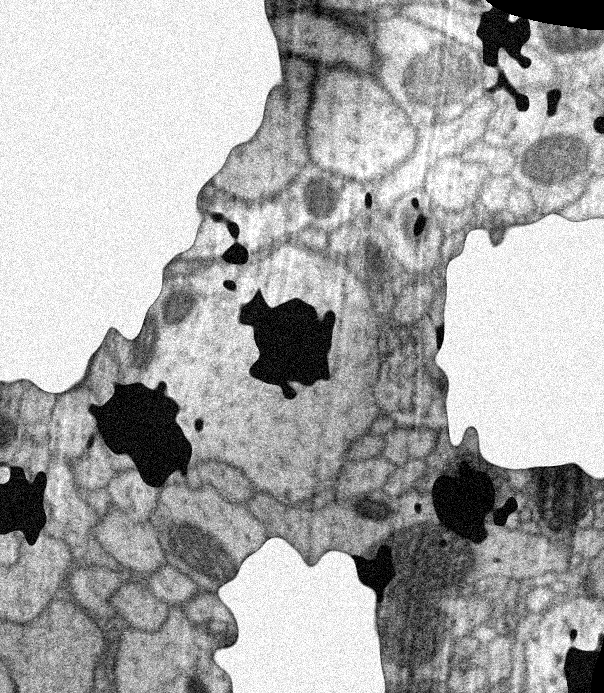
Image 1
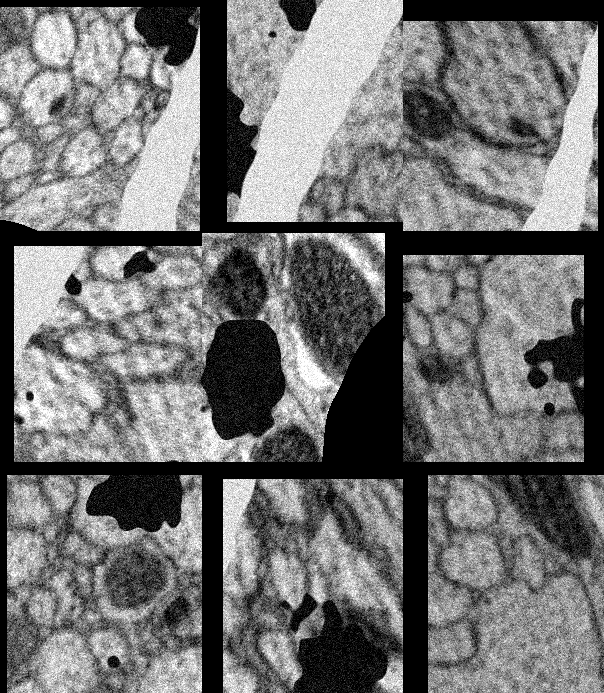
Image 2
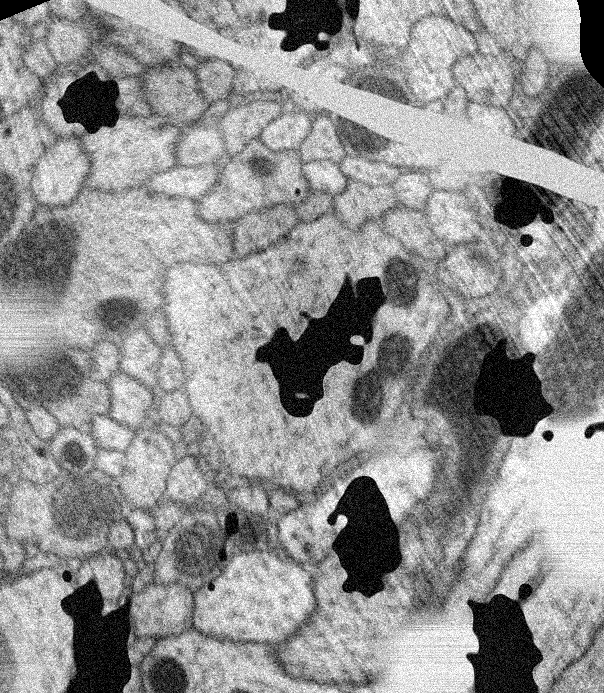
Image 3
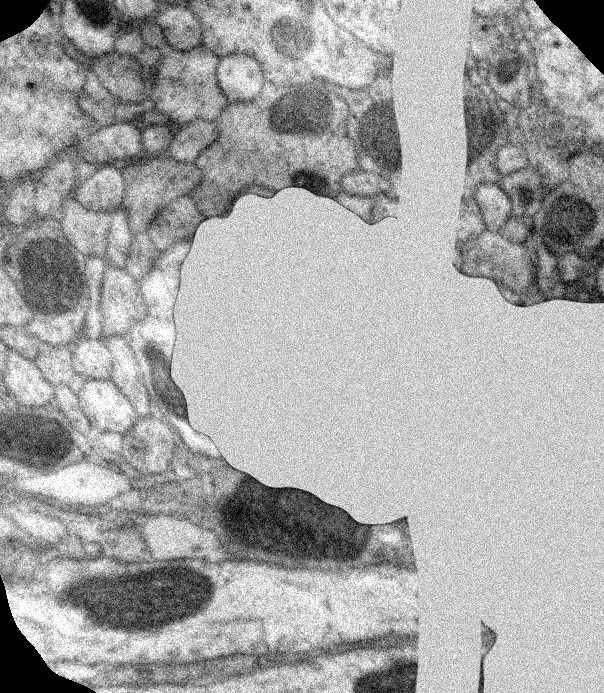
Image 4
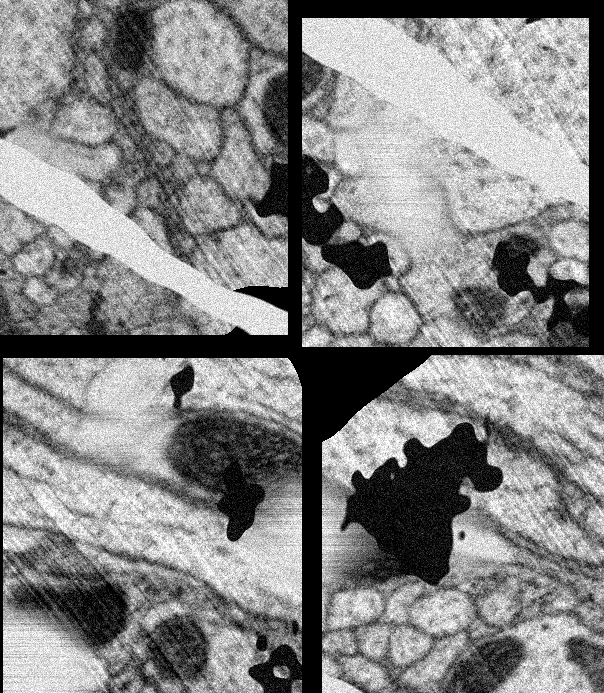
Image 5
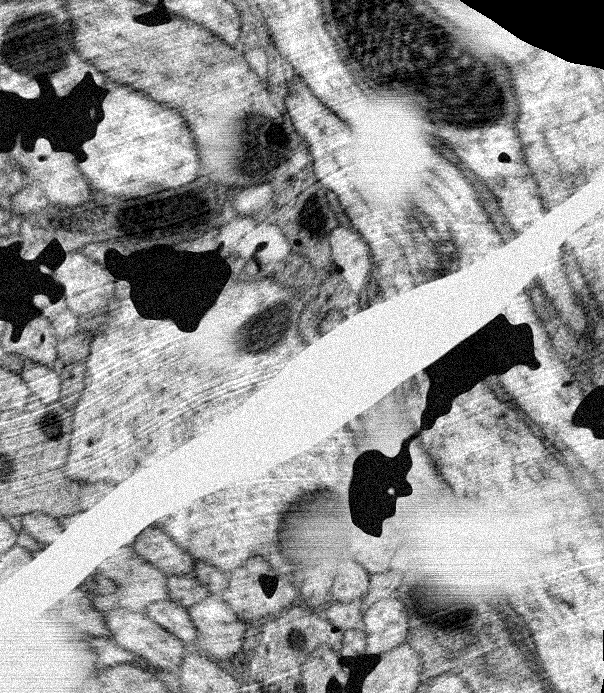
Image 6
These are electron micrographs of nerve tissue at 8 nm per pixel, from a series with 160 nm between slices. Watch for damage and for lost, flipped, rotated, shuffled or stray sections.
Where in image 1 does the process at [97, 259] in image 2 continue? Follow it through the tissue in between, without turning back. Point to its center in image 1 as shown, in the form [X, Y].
[134, 493]

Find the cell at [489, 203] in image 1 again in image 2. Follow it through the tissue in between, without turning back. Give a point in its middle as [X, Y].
[63, 491]

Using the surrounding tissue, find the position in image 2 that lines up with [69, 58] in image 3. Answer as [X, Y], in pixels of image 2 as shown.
[17, 142]

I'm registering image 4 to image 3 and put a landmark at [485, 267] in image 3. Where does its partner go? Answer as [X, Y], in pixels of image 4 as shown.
[134, 469]

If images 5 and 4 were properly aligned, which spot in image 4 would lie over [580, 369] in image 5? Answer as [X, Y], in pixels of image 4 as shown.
[136, 680]

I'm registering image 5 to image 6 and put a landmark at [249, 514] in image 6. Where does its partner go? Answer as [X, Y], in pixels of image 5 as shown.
[451, 47]

